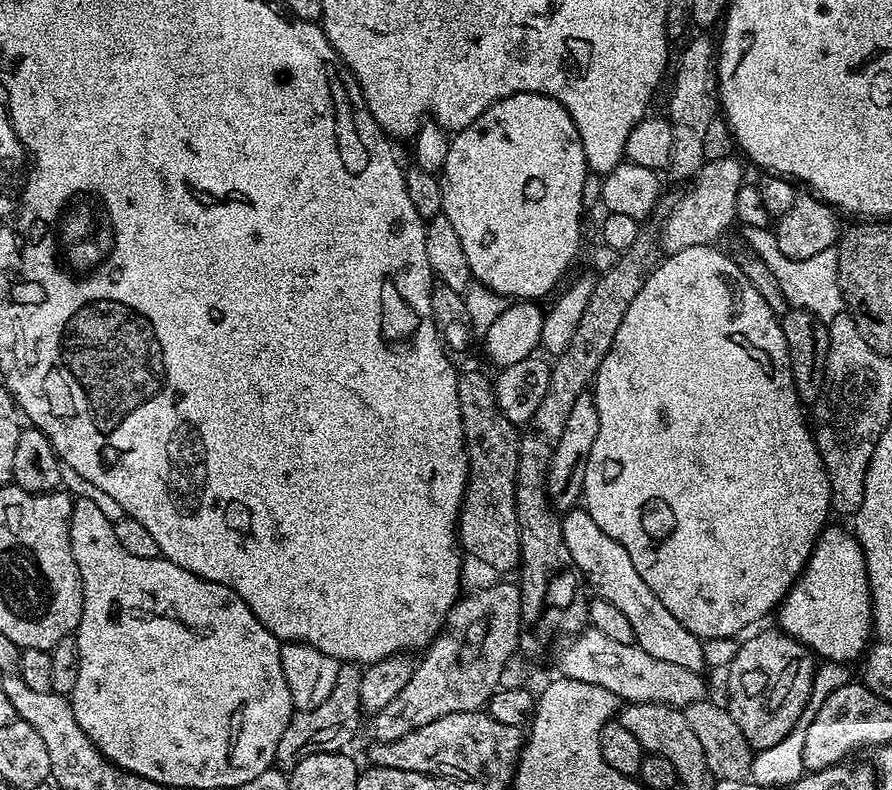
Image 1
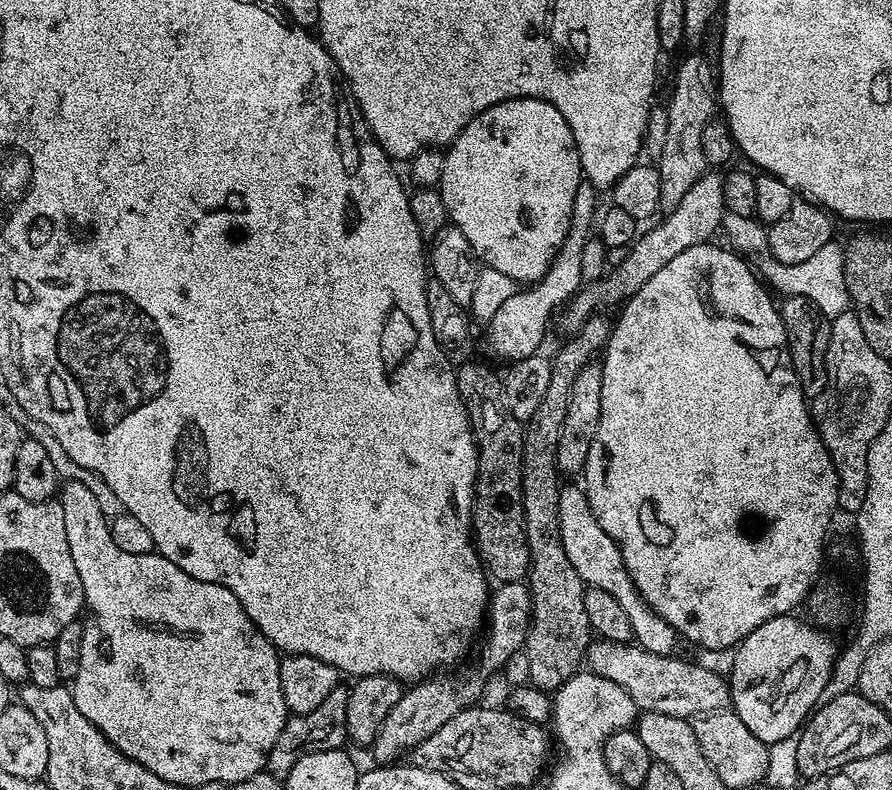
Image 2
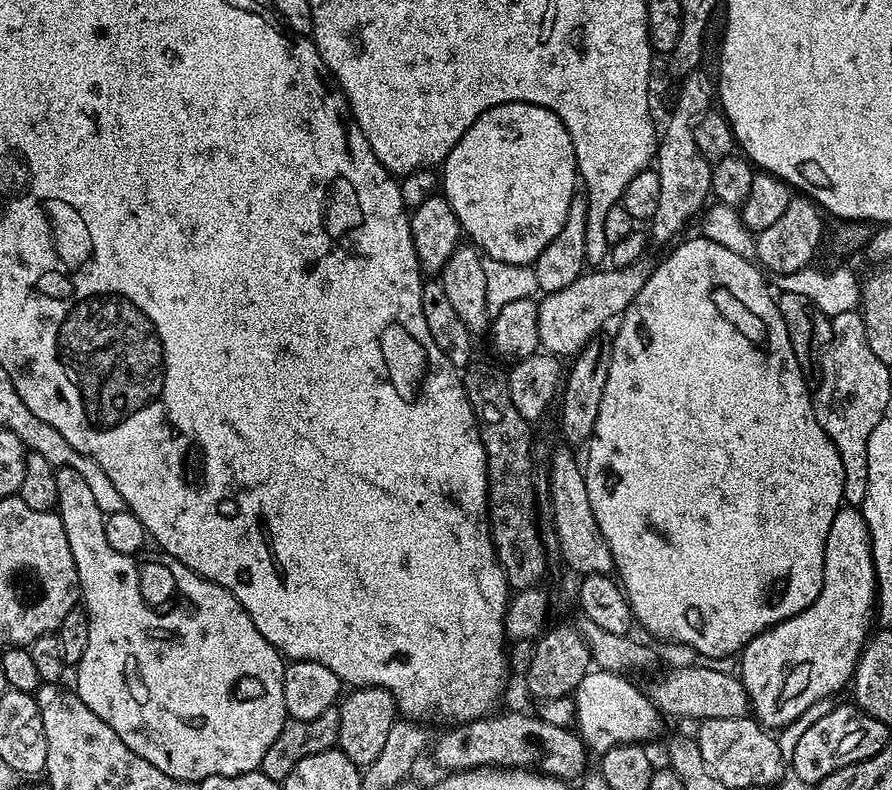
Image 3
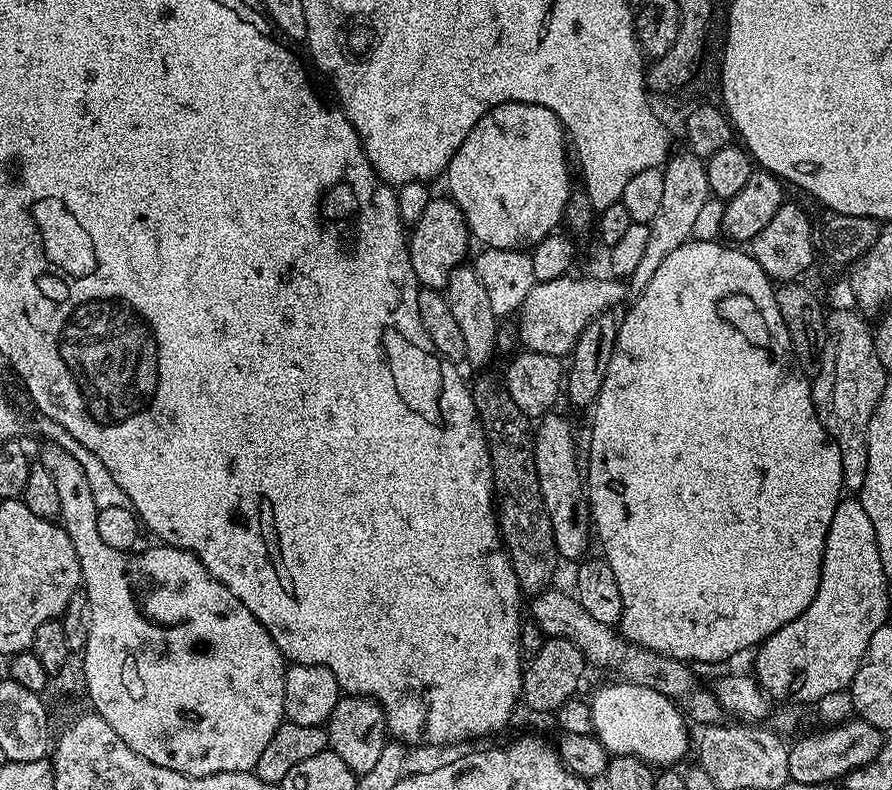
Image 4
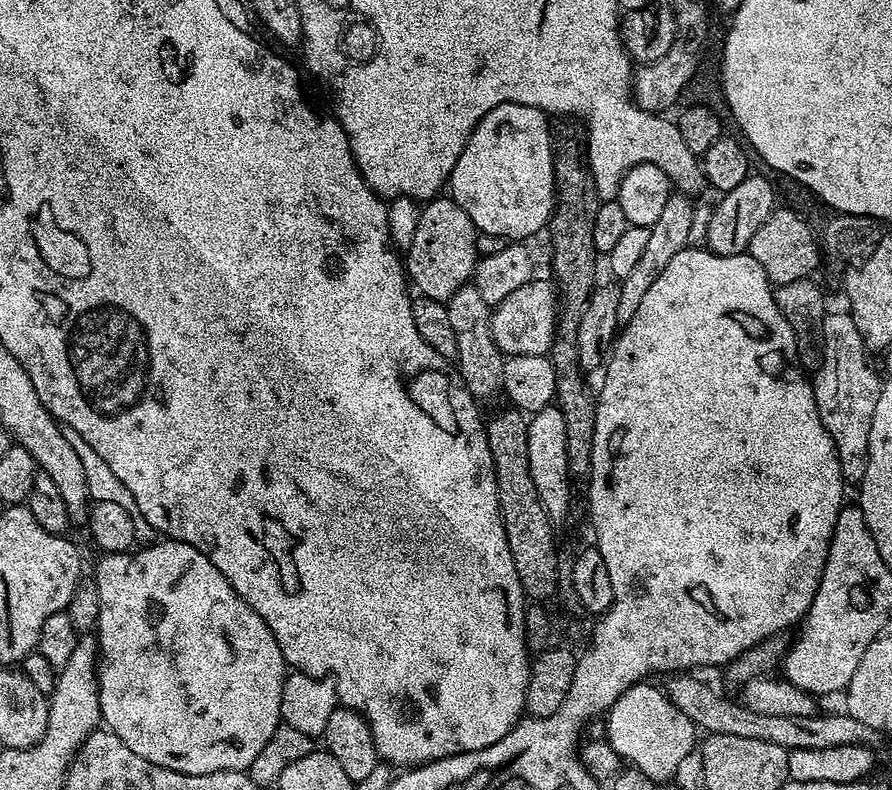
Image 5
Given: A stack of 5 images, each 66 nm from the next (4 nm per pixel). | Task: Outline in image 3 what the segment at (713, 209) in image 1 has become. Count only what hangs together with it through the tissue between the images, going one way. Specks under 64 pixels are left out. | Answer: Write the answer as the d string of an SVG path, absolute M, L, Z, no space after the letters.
M641 258L625 268L604 266L599 270L588 270L565 289L547 293L544 301L539 301L537 310L539 347L557 358L571 358L579 354L586 342L599 333L596 331L603 324L611 325L624 315L630 302L634 302L638 290L646 286L648 275L653 270L653 265L646 261Z

